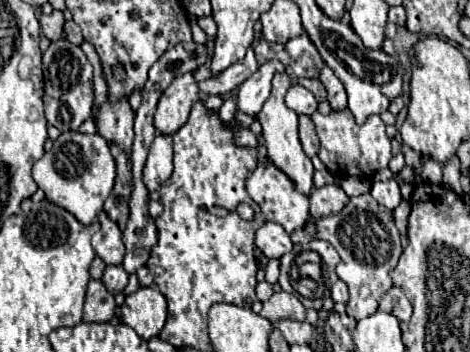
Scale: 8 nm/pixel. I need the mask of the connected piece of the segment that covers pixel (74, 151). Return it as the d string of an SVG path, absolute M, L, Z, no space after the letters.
M65 131L55 139L53 147L45 151L39 161L35 161L33 179L39 189L45 191L45 197L51 203L73 213L79 223L91 225L113 189L115 169L117 165L109 151L109 145L99 133L87 135L79 131Z

